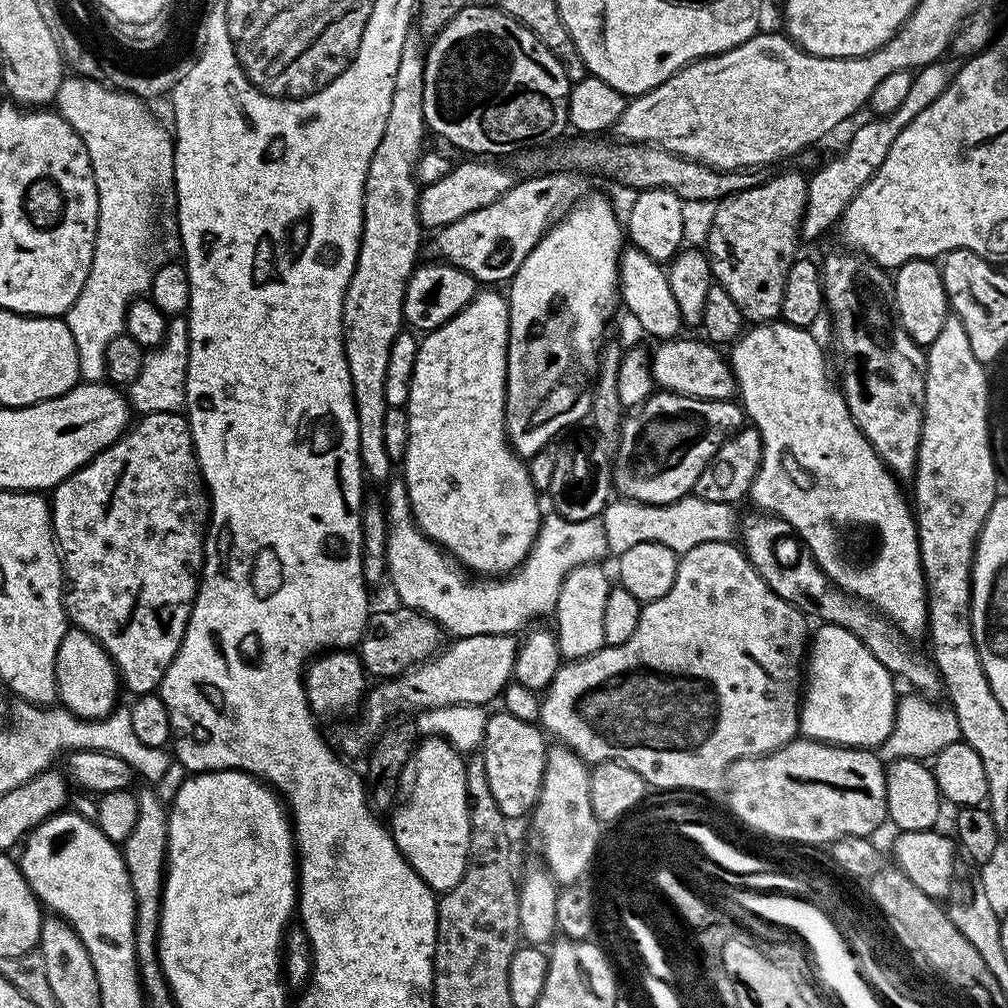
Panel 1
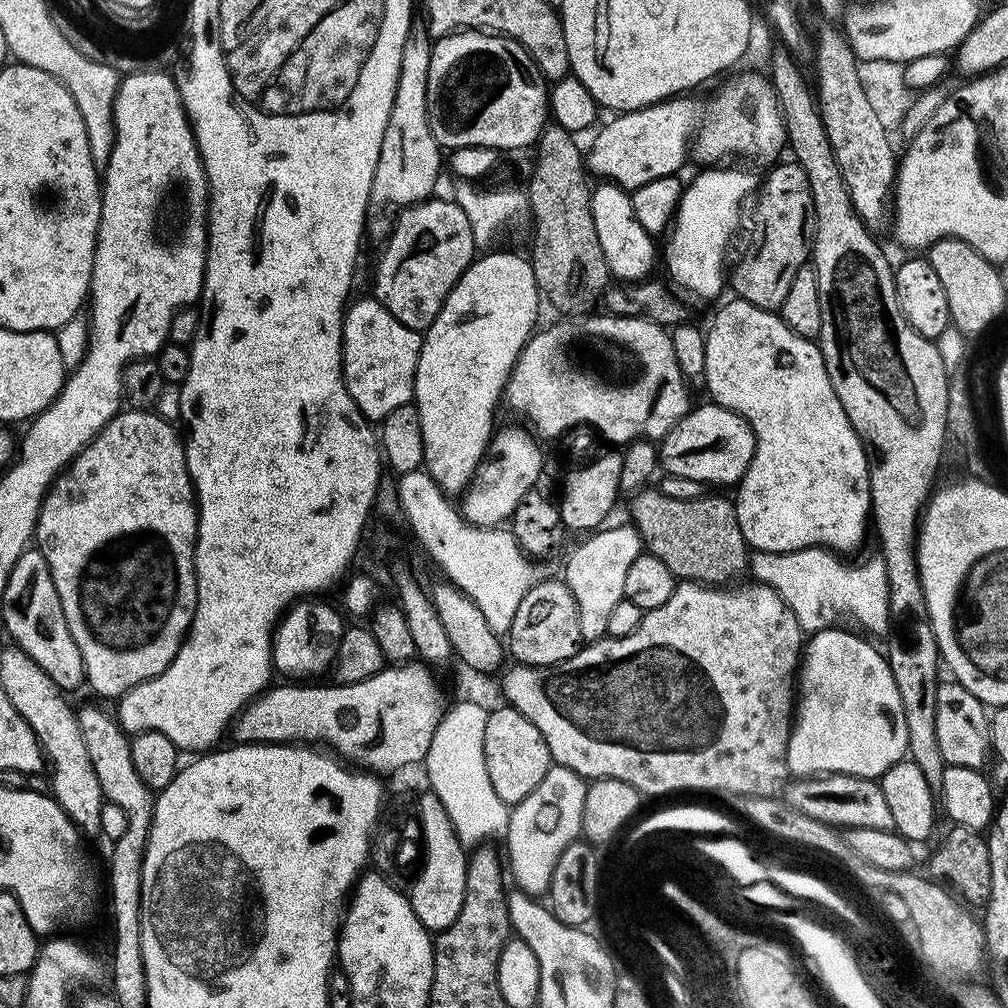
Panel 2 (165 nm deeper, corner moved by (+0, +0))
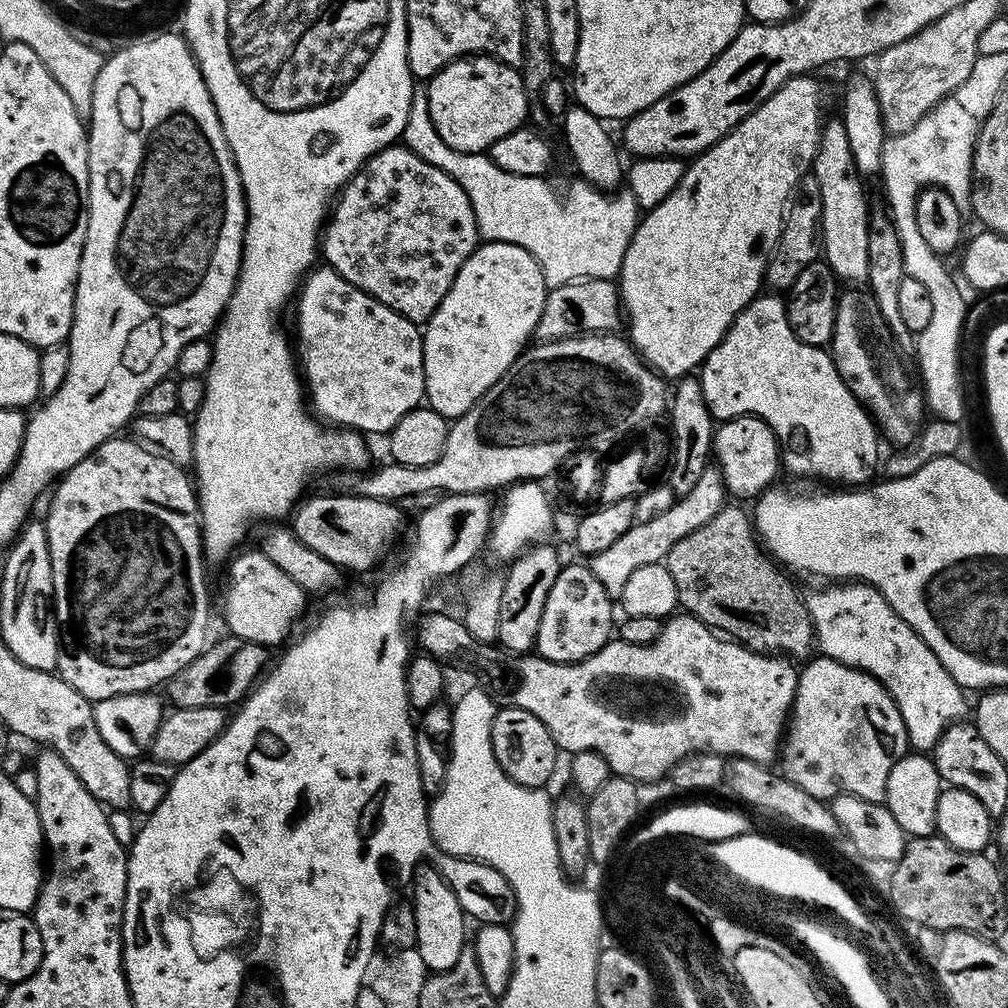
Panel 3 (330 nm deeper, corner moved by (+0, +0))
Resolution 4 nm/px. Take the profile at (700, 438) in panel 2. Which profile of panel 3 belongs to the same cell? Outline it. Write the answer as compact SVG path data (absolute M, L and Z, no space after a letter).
M737 414L723 421L712 433L712 456L715 467L724 477L724 487L729 493L749 502L769 491L772 479L782 472L780 443L774 430L762 418L751 414Z

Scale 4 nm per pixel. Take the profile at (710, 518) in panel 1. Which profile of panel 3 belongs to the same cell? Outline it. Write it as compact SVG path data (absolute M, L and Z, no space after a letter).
M836 582L825 588L828 588L825 592L816 592L806 600L819 651L831 660L837 660L851 668L859 668L880 681L892 695L902 714L909 745L916 750L935 749L942 733L963 717L960 715L964 712L965 689L949 674L946 666L938 662L934 650L930 650L930 646L922 642L920 635L894 611L878 589L863 582Z

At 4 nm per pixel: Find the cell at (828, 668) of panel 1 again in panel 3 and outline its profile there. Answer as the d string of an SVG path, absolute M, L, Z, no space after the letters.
M821 655L820 660L814 659L809 659L805 668L801 667L798 672L796 699L782 744L783 775L806 790L806 794L825 802L831 801L833 796L846 795L861 796L879 804L884 799L886 778L890 778L894 762L910 748L902 714L892 695L868 672L831 660L826 655Z

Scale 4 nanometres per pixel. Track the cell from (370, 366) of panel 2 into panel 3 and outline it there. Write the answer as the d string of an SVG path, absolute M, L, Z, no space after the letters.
M320 267L303 277L294 300L294 340L298 345L298 364L310 397L311 411L332 426L350 428L361 434L387 434L410 410L421 407L425 399L424 337L421 329L414 322L402 318L402 314L390 310L390 306L346 282L346 278L339 276L333 268Z

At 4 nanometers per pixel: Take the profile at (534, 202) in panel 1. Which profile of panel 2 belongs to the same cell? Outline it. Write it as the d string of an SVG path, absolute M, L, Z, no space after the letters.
M681 94L633 112L613 115L613 120L597 134L592 153L587 153L587 171L597 172L600 178L625 190L646 186L654 178L677 175L684 159L689 159L690 145L702 123L702 104L692 96L695 95Z

